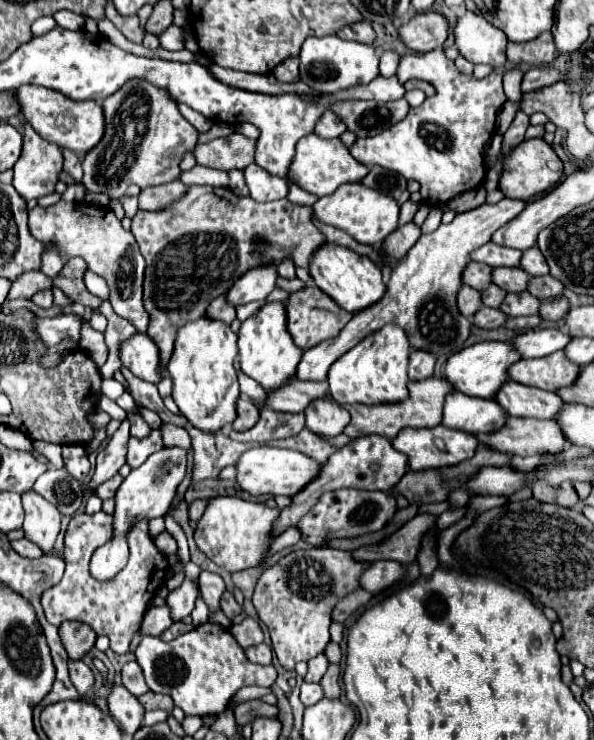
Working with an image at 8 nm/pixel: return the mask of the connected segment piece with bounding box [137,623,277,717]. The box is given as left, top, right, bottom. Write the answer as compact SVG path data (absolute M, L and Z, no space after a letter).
M217 623L199 625L171 643L165 643L159 637L143 639L137 663L143 669L147 687L153 693L167 693L185 715L197 717L223 713L231 697L245 685L271 687L277 679L273 665L251 663L233 635Z

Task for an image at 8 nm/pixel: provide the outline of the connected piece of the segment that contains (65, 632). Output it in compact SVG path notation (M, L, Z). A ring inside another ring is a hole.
M65 621L65 625L59 627L59 635L67 649L67 655L73 661L87 655L97 639L97 635L93 633L93 629L89 629L89 625L81 625L77 621Z

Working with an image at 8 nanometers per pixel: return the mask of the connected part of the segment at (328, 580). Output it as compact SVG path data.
M325 547L293 551L279 559L273 567L263 569L253 593L253 605L259 619L269 629L279 663L287 671L293 671L299 661L309 661L325 651L331 641L331 611L345 595L361 587L359 579L367 567L369 563L353 559L347 551Z

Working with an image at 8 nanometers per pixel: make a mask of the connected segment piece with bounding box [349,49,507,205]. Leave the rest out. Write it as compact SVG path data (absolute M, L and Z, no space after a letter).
M443 49L429 53L409 53L401 57L397 75L417 75L435 87L435 95L423 105L409 109L407 117L375 137L357 139L349 153L363 165L381 165L401 173L405 179L421 183L421 197L427 205L441 205L449 199L479 187L485 177L483 147L495 133L495 115L507 101L501 85L501 73L493 71L483 79L463 75L455 63L443 55Z

